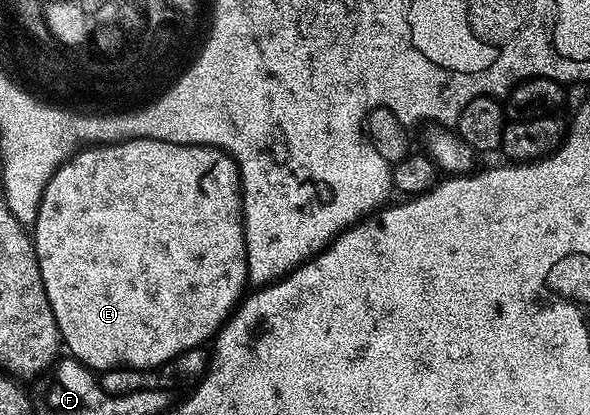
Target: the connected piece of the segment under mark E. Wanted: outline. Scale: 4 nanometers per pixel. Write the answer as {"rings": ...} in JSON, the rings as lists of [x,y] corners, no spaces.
{"rings":[[[127,138],[122,141],[111,142],[108,146],[105,146],[106,144],[91,144],[86,148],[76,149],[71,157],[53,172],[53,176],[49,180],[45,192],[39,198],[37,220],[33,223],[35,255],[39,261],[41,280],[45,284],[45,292],[49,296],[49,304],[53,308],[53,316],[57,320],[57,328],[59,329],[62,345],[70,357],[76,358],[78,362],[82,362],[92,372],[112,370],[118,366],[128,366],[134,370],[149,370],[156,366],[167,366],[181,352],[202,347],[204,345],[202,342],[210,343],[215,335],[218,334],[220,326],[231,317],[232,310],[235,309],[241,295],[244,293],[243,285],[248,285],[249,282],[247,277],[245,232],[243,231],[243,195],[239,184],[239,169],[236,168],[235,161],[223,150],[217,150],[213,146],[183,146],[181,144],[166,142],[165,140],[153,140],[152,138]]]}

